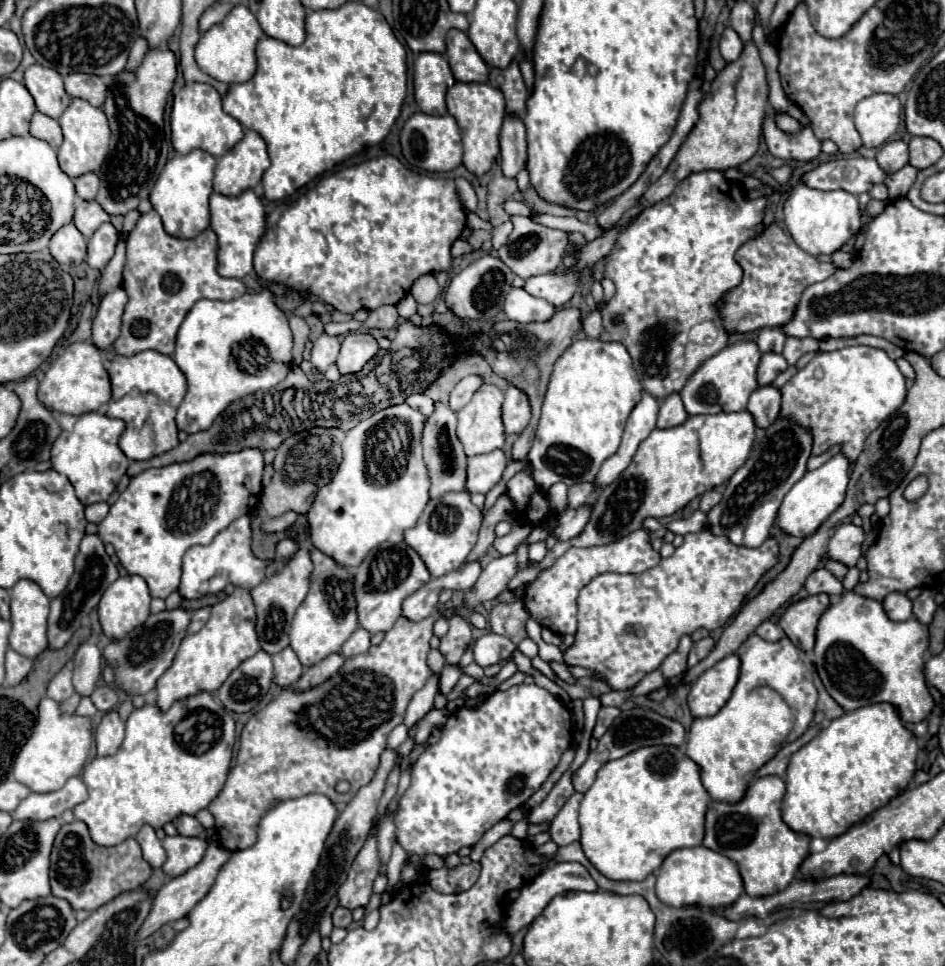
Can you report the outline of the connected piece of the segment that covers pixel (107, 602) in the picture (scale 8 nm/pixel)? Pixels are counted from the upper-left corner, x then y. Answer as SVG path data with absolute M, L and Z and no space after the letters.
M123 576L115 580L99 602L99 622L103 632L119 640L135 626L141 626L149 616L151 596L147 582L139 576Z

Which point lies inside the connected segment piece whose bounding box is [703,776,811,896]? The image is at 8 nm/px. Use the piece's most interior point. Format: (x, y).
(768, 853)

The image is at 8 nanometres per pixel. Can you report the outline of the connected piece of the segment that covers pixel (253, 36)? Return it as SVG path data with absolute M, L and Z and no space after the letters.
M237 4L227 18L213 26L209 32L205 32L195 48L195 60L199 62L199 68L205 74L211 74L211 78L225 82L225 84L237 84L237 82L247 82L253 78L257 70L257 60L255 60L255 46L257 40L263 36L263 30L257 22L257 18L249 12L245 4Z

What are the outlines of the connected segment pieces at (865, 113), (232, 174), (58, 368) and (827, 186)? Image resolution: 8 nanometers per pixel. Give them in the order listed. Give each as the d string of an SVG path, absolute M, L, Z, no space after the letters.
M873 94L855 106L855 128L867 148L885 144L897 132L899 120L901 102L893 94Z
M247 130L243 140L217 160L213 190L225 196L237 196L247 188L257 188L267 168L265 140L255 130Z
M75 342L67 346L65 352L45 372L37 396L47 408L63 414L79 416L85 412L99 410L111 398L111 382L107 370L103 368L101 350L95 344L87 344L87 342Z
M843 158L843 160L829 160L815 170L803 176L807 186L819 190L847 190L851 194L869 192L871 186L883 184L885 172L877 164L877 160L869 158Z

